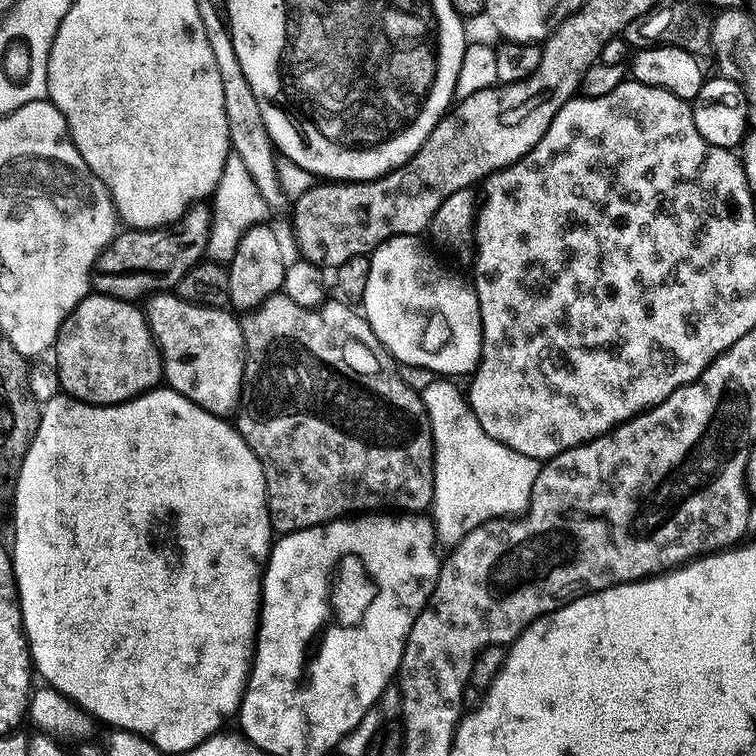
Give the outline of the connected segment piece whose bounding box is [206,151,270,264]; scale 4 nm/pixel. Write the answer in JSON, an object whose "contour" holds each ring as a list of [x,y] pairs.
{"contour":[[[229,151],[226,158],[226,165],[222,170],[218,186],[215,188],[210,200],[212,209],[212,224],[210,238],[207,242],[207,257],[213,263],[227,264],[232,260],[238,242],[242,234],[255,224],[265,223],[267,214],[270,214],[268,203],[262,198],[254,178],[244,165],[242,158],[234,151]]]}

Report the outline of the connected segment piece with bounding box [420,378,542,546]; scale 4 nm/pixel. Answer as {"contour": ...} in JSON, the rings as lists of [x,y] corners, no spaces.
{"contour":[[[435,378],[430,386],[420,393],[422,402],[428,411],[432,427],[432,473],[434,474],[434,494],[430,519],[436,528],[436,539],[441,545],[455,546],[475,528],[483,528],[485,524],[499,521],[501,518],[516,518],[527,512],[532,502],[534,482],[542,467],[541,461],[526,458],[526,454],[518,454],[518,450],[510,450],[502,442],[490,438],[486,430],[474,418],[468,397],[461,385],[448,378]]]}

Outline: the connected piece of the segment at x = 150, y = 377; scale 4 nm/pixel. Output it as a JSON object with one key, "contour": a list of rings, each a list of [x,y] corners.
{"contour":[[[89,294],[78,302],[78,306],[68,317],[56,335],[54,345],[54,367],[60,387],[74,400],[81,400],[83,404],[121,404],[141,396],[144,392],[157,387],[164,375],[160,348],[148,325],[148,318],[144,315],[143,307],[137,306],[130,300],[119,300],[113,296]]]}

